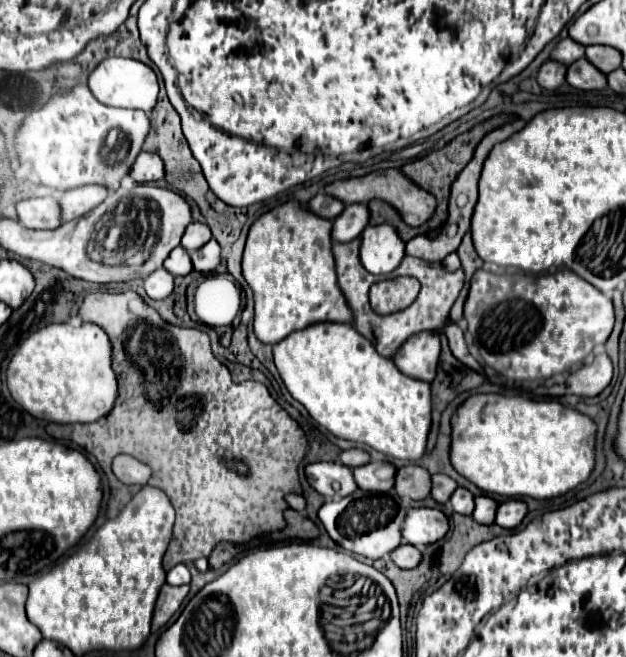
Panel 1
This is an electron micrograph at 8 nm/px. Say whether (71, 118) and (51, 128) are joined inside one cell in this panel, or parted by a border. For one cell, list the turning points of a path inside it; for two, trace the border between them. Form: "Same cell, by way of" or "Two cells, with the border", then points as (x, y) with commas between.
Same cell, by way of (57, 136)

